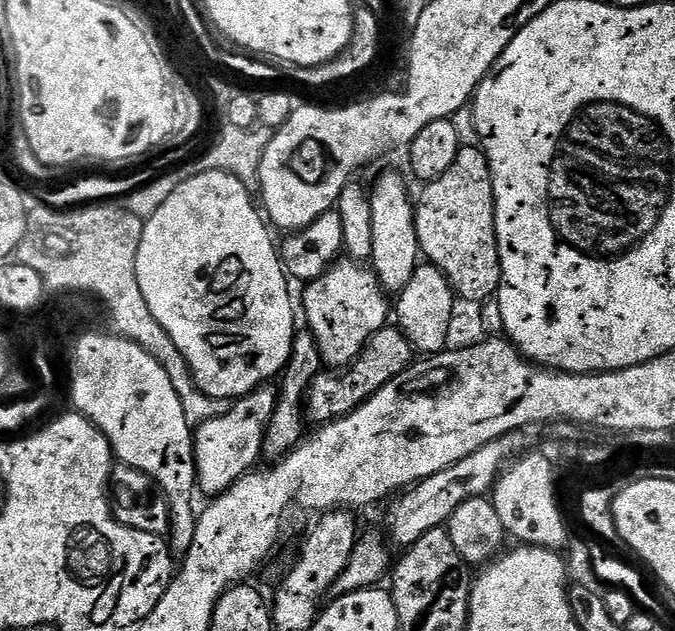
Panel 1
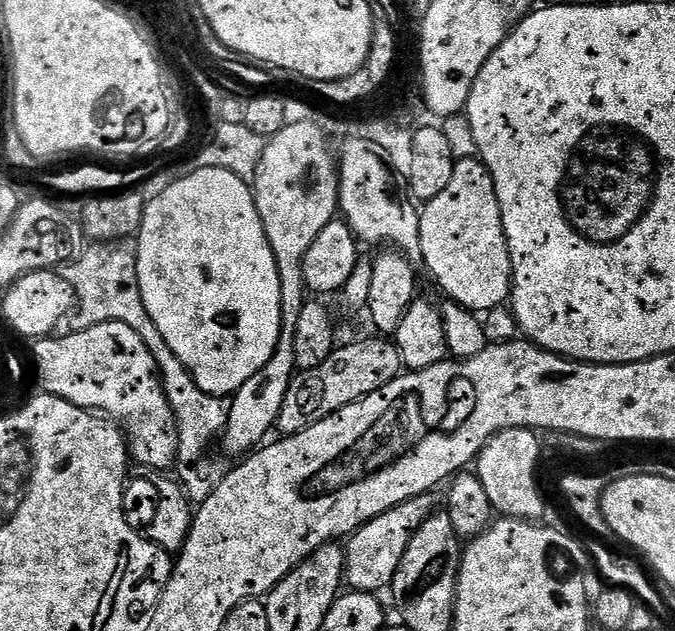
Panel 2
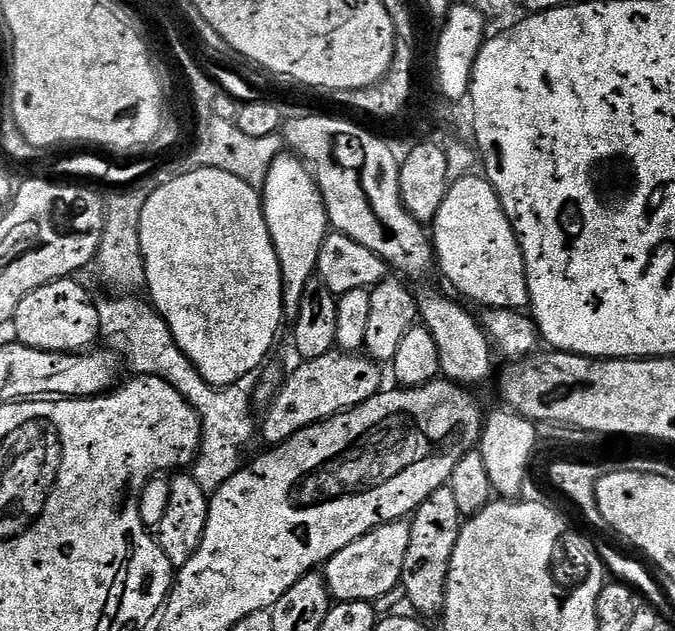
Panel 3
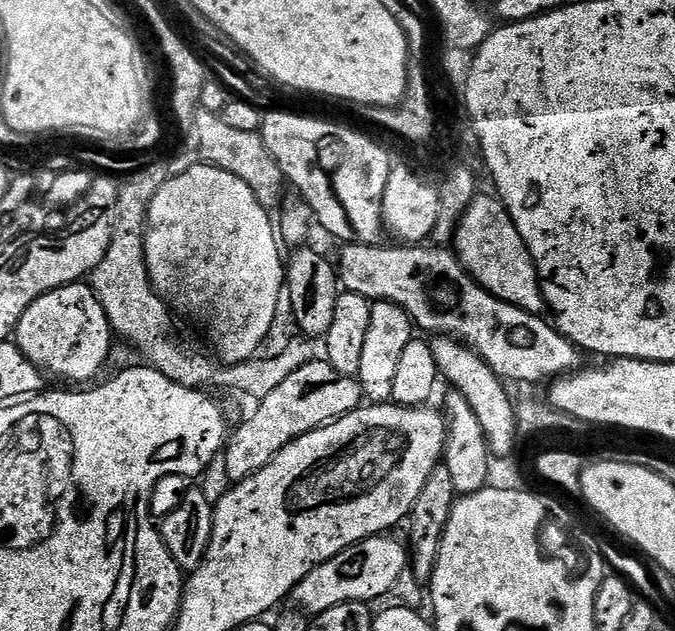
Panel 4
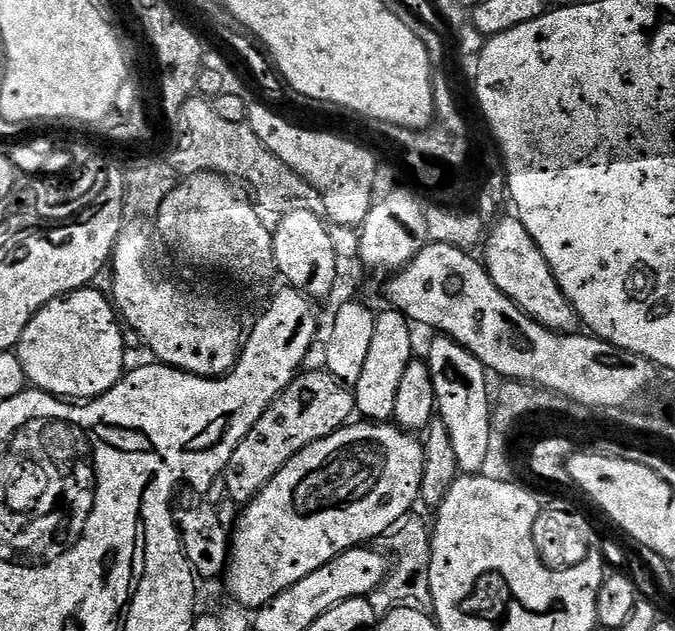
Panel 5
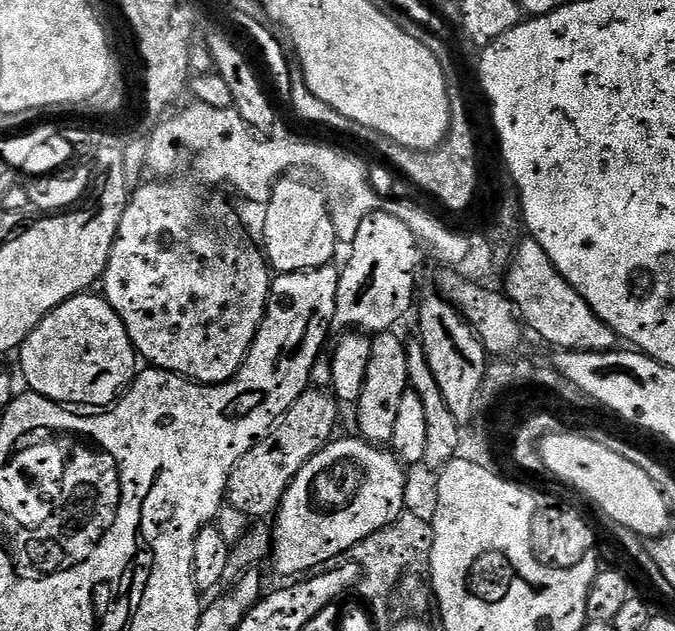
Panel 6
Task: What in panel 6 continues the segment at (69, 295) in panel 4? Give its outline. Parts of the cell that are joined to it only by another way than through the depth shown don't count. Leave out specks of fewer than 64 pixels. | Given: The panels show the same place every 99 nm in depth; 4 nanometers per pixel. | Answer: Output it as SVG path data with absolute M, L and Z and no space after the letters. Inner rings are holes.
M81 294L62 302L27 336L18 349L20 372L31 391L52 400L55 404L80 406L85 404L88 410L104 410L115 405L132 383L137 371L138 353L132 345L130 334L118 318L118 314L104 299L103 295Z

